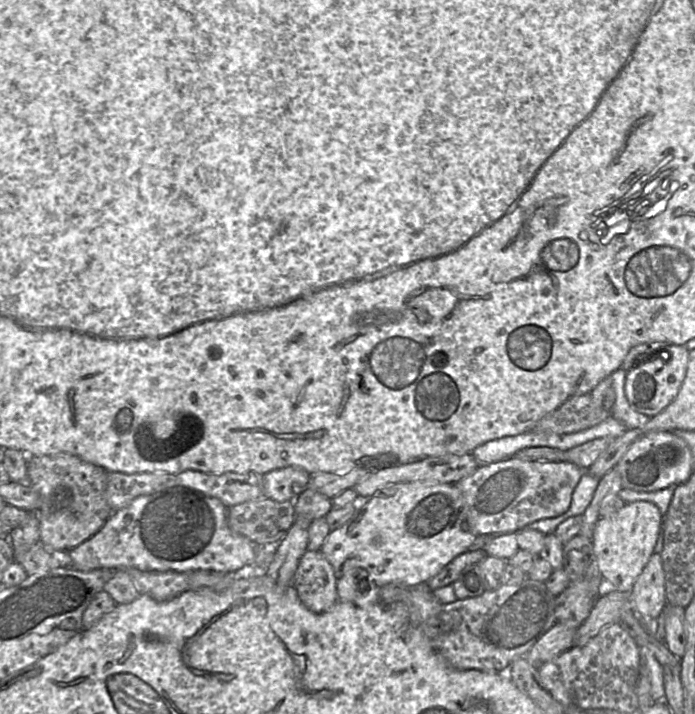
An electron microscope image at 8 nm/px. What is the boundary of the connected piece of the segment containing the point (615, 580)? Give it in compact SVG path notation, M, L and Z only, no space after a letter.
M649 501L626 503L612 515L599 518L593 531L593 547L604 583L609 589L630 594L634 582L654 553L660 529L659 508Z

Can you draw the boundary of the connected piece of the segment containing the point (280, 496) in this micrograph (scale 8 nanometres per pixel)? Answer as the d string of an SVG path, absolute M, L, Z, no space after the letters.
M287 466L264 474L264 498L277 502L294 501L307 487L311 474L297 466Z

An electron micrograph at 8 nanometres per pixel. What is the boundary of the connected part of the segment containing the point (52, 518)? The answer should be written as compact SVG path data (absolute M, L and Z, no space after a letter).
M66 453L28 456L26 463L26 483L40 497L40 506L28 513L35 513L39 522L39 542L45 548L51 552L69 551L101 529L112 513L106 501L106 470Z

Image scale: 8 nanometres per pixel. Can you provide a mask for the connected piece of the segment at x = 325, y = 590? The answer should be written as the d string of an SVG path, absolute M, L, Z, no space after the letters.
M307 550L301 557L293 586L301 602L314 613L330 610L338 601L336 576L320 550Z

